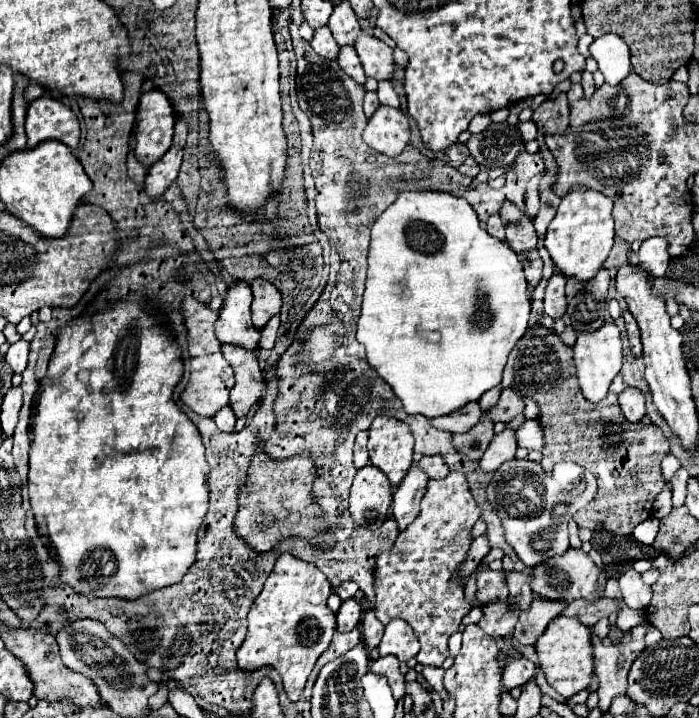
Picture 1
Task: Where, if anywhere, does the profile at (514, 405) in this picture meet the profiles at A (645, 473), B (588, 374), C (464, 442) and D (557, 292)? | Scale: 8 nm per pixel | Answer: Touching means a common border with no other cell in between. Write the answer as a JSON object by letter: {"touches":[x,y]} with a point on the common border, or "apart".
{"A":{"touches":[517,391]},"B":"apart","C":{"touches":[488,418]},"D":"apart"}

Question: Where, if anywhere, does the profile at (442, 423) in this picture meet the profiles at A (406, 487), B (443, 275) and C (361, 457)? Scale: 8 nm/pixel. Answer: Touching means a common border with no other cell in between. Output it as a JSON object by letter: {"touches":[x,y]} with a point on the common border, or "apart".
{"A":"apart","B":{"touches":[454,410]},"C":"apart"}

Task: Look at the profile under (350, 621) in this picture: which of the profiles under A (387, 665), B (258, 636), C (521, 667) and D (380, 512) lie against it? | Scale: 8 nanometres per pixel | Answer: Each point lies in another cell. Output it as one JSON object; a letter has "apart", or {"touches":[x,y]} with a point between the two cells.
{"A":"apart","B":{"touches":[335,622]},"C":"apart","D":"apart"}

